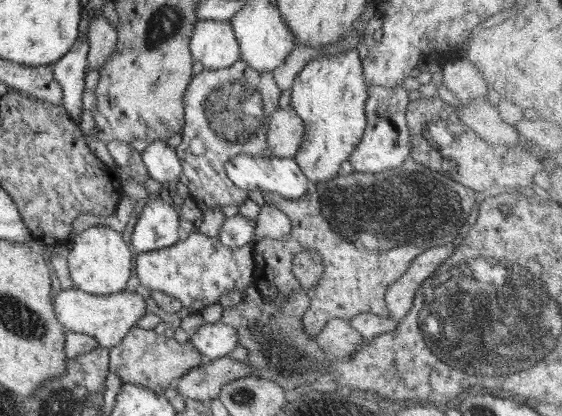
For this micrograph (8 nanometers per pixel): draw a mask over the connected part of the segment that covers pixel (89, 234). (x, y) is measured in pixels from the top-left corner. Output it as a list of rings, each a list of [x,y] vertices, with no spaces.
[[[106,226],[82,229],[74,236],[72,249],[66,254],[74,288],[95,295],[111,295],[126,288],[132,274],[132,252],[122,233]]]

